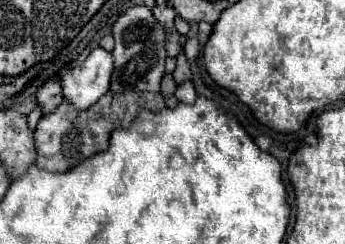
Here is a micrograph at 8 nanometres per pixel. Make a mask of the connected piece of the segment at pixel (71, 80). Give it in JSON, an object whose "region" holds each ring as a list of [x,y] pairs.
{"region":[[[102,47],[94,49],[84,65],[70,69],[62,77],[64,101],[74,105],[74,109],[84,111],[92,107],[110,87],[112,75],[112,53]]]}

